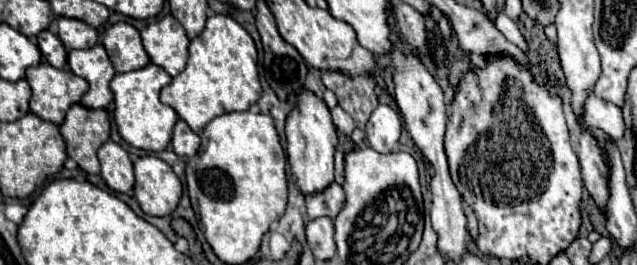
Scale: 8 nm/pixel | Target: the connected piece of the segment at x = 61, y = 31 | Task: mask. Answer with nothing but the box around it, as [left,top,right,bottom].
[58,17,98,51]

